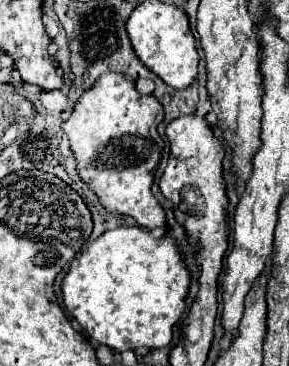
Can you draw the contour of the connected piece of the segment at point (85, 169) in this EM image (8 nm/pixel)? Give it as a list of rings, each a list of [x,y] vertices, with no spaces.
[[[109,72],[97,78],[93,88],[89,88],[73,108],[73,114],[63,124],[63,132],[69,134],[73,156],[77,158],[77,168],[81,178],[91,186],[93,192],[97,192],[103,208],[111,214],[129,214],[137,220],[143,228],[157,228],[165,226],[165,212],[157,198],[151,194],[153,186],[153,170],[157,168],[161,160],[161,146],[163,138],[157,132],[159,122],[163,120],[165,112],[161,102],[153,94],[141,94],[135,88],[135,82],[129,80],[123,74]]]

